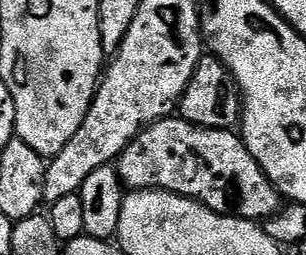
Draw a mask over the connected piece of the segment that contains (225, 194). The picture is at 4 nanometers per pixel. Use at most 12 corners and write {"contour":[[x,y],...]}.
{"contour":[[164,117],[117,160],[124,188],[266,221],[281,196],[227,128]]}

